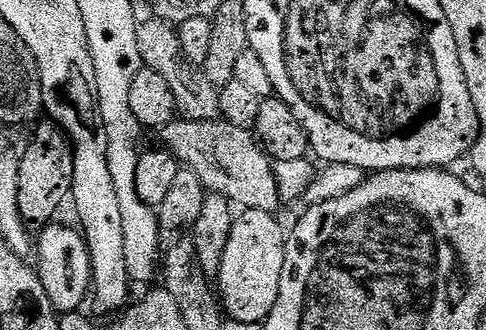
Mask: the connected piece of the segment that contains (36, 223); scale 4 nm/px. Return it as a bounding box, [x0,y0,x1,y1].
[19,122,76,230]

